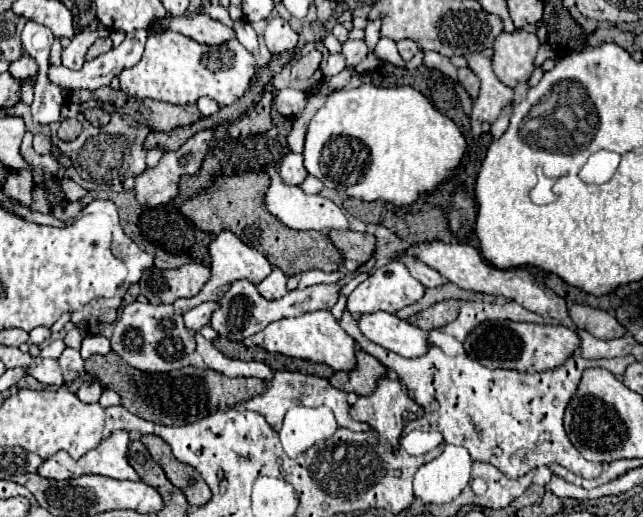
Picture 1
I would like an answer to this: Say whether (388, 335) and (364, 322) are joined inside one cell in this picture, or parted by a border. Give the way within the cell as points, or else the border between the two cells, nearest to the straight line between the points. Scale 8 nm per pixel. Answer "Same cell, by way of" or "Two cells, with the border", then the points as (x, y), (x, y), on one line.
Same cell, by way of (374, 319)

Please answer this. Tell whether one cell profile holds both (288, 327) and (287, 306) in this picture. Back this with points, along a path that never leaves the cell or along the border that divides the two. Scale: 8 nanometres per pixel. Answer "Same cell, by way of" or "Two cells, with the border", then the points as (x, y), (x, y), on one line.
Two cells, with the border (242, 342), (245, 338), (264, 330), (271, 322), (276, 322), (283, 318), (302, 316), (305, 312), (314, 312), (315, 310), (331, 311)

